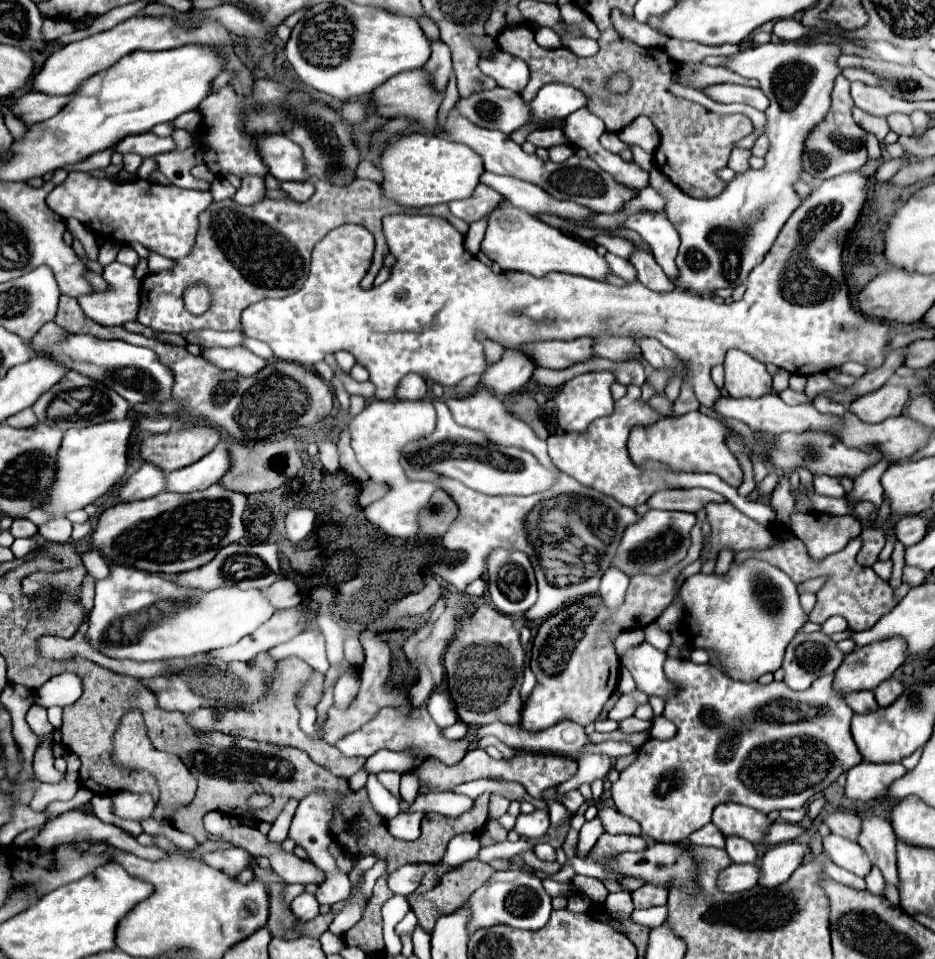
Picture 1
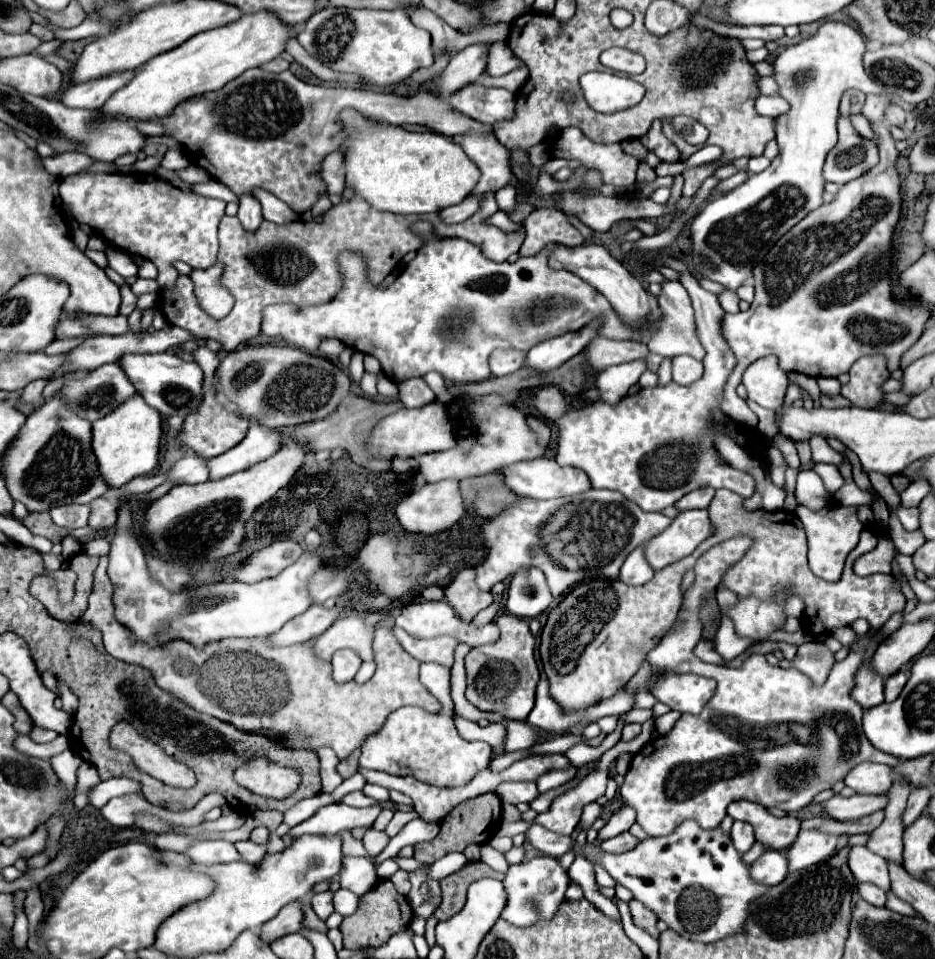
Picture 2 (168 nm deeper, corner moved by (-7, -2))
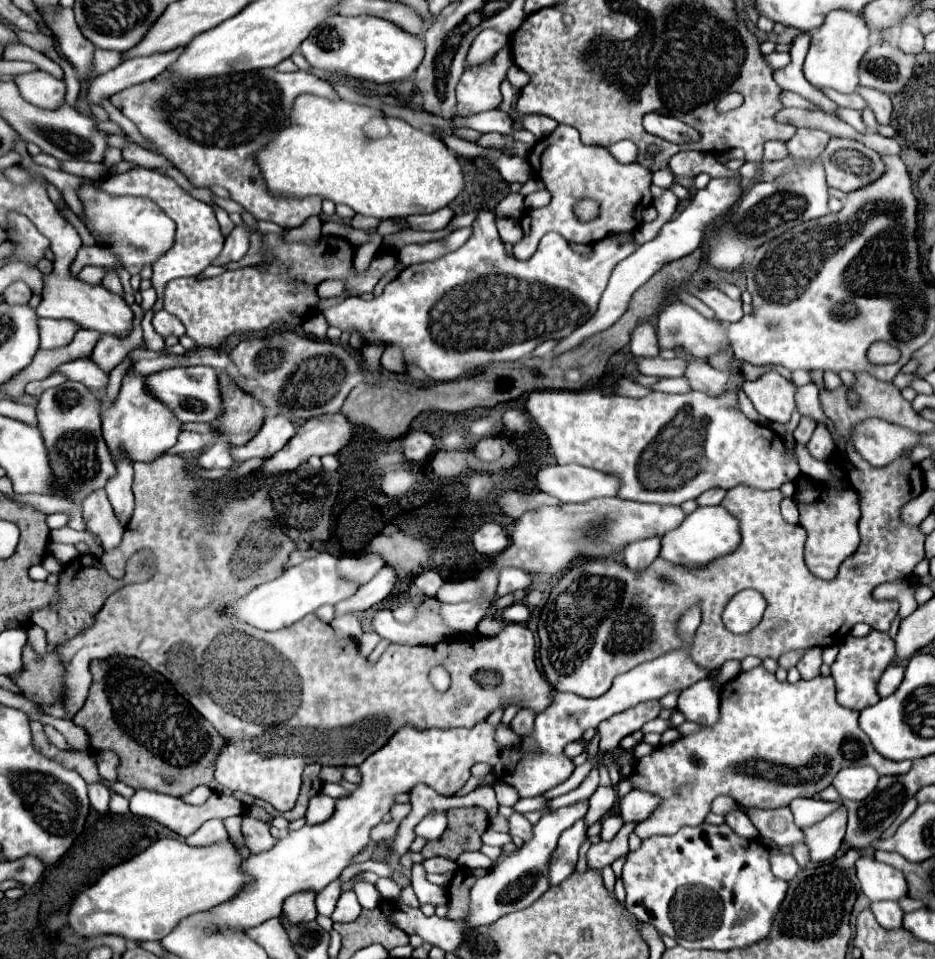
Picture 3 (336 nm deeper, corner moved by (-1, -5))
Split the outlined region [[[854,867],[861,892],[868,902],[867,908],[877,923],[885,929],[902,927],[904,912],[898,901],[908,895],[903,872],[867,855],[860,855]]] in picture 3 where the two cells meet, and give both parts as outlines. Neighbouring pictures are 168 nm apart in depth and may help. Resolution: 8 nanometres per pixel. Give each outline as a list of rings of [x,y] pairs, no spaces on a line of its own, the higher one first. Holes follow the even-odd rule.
[[[860,855],[854,867],[867,902],[899,901],[902,896],[908,895],[908,886],[901,870],[867,855]]]
[[[880,900],[870,901],[867,908],[873,913],[877,923],[885,929],[895,929],[902,927],[902,917],[904,912],[899,907],[898,901]]]

